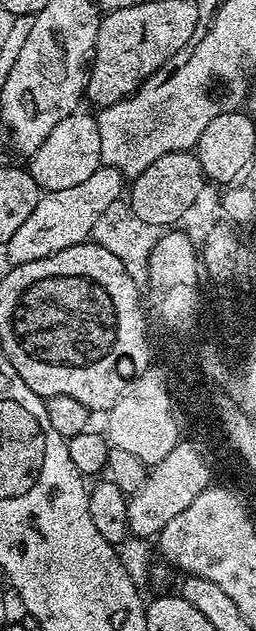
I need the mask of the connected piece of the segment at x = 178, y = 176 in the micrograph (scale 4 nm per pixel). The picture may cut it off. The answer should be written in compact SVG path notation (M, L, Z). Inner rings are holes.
M196 153L164 154L159 156L159 160L155 160L155 164L151 164L151 168L144 170L138 178L132 179L131 189L128 191L128 194L130 193L128 209L133 216L149 225L169 228L180 223L183 214L191 204L194 204L195 198L206 186L205 172ZM132 186L133 191L131 191Z

